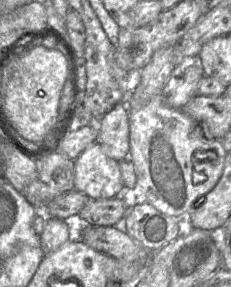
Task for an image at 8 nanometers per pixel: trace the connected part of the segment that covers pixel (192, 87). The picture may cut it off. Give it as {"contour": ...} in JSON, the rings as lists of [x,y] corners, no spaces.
{"contour":[[[199,56],[185,57],[174,67],[161,94],[170,106],[181,109],[198,94],[198,84],[204,75]]]}

